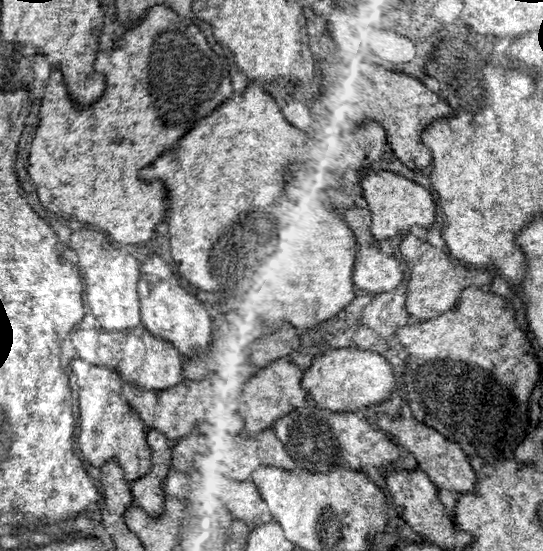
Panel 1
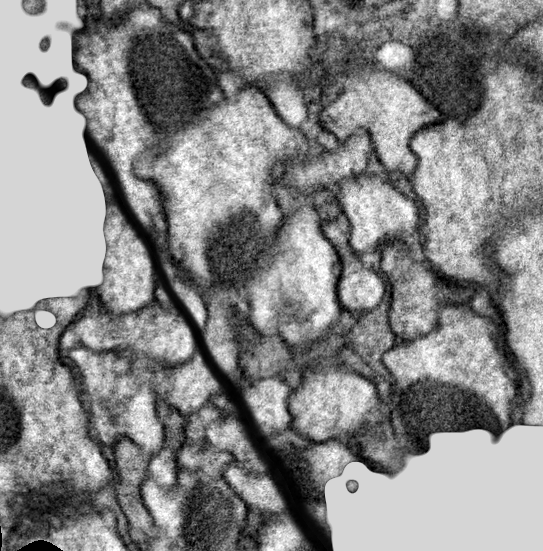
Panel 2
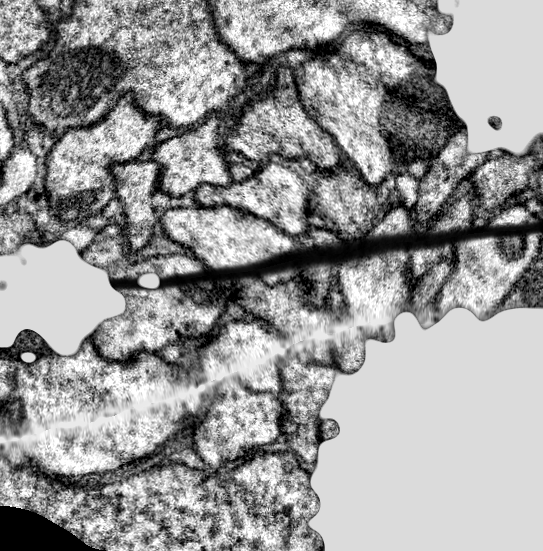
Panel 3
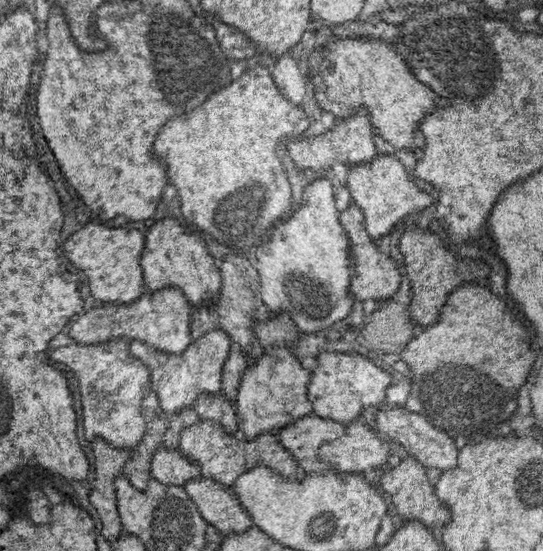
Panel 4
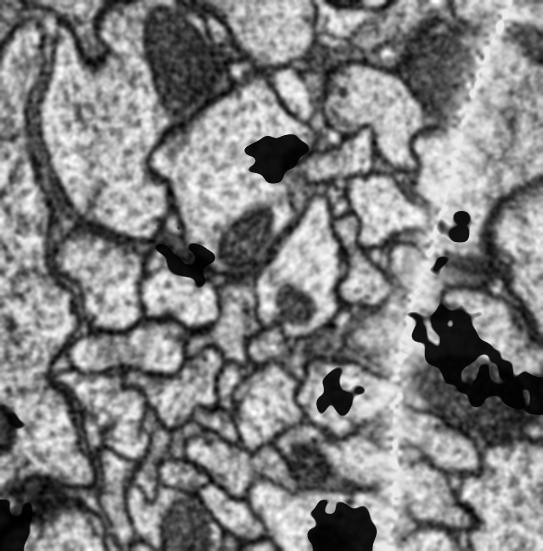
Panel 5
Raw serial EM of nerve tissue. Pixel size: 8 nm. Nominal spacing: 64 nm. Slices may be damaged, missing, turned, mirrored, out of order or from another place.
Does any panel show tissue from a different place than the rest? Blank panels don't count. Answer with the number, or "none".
none

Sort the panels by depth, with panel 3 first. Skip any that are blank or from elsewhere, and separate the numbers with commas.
3, 4, 5, 2, 1

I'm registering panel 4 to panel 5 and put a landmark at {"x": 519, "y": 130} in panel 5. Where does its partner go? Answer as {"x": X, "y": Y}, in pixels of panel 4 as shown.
{"x": 538, "y": 125}

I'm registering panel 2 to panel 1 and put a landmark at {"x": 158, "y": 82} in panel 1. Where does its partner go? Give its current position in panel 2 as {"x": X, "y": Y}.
{"x": 143, "y": 87}

